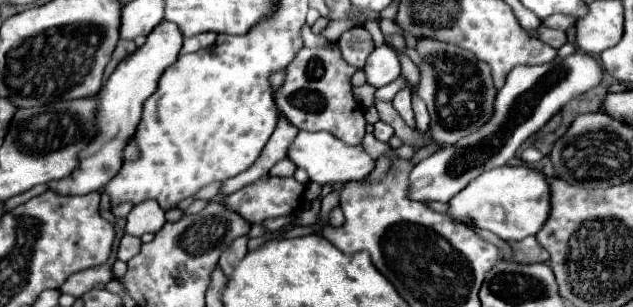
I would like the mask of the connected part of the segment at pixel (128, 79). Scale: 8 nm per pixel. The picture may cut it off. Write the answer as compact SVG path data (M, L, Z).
M161 21L155 27L155 31L147 35L147 43L117 65L115 73L109 77L109 81L99 91L99 107L97 107L99 109L97 113L99 135L95 137L91 145L87 145L81 151L79 167L69 177L51 181L49 189L53 189L59 195L87 195L91 191L103 189L109 183L109 179L113 179L119 173L123 165L123 159L121 159L123 147L139 125L143 103L147 97L151 97L157 91L159 75L163 75L163 69L175 63L175 59L179 57L181 45L183 45L183 33L179 31L179 27L171 21Z

